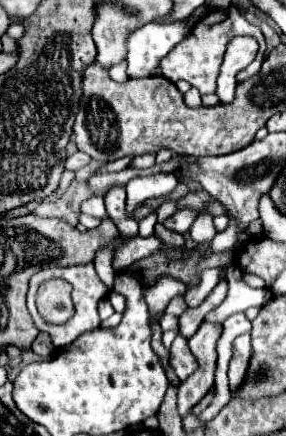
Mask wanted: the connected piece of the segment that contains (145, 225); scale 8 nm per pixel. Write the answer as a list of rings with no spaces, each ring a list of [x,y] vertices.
[[[150,213],[148,217],[144,217],[138,225],[140,225],[140,237],[150,237],[152,231],[154,231],[154,225],[158,223],[156,219],[156,213]]]

